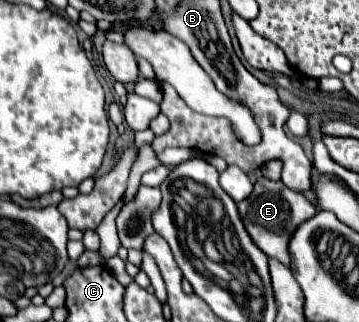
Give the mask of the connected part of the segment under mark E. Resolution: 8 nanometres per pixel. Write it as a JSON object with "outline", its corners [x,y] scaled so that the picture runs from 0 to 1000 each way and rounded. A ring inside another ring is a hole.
{"outline":[[[721,553],[710,565],[710,584],[699,596],[694,615],[682,615],[677,627],[660,634],[677,696],[688,708],[688,720],[705,733],[705,752],[749,795],[749,801],[772,801],[777,814],[788,814],[794,826],[805,826],[805,733],[822,720],[822,708],[872,677],[883,646],[833,596],[816,596],[811,584],[799,584],[783,559],[760,565],[749,553]]]}

